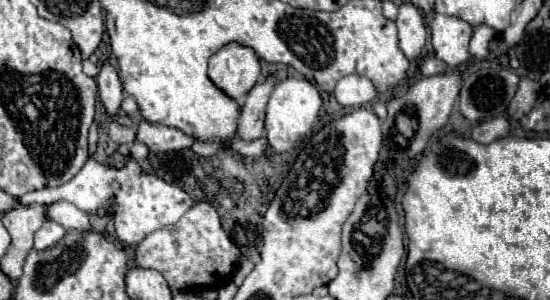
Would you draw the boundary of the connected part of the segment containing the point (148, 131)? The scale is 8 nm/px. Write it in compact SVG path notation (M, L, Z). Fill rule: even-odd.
M141 121L137 127L137 141L145 143L151 151L159 153L159 151L189 149L197 139L183 133L181 129L175 129L175 127L165 127L165 125Z

